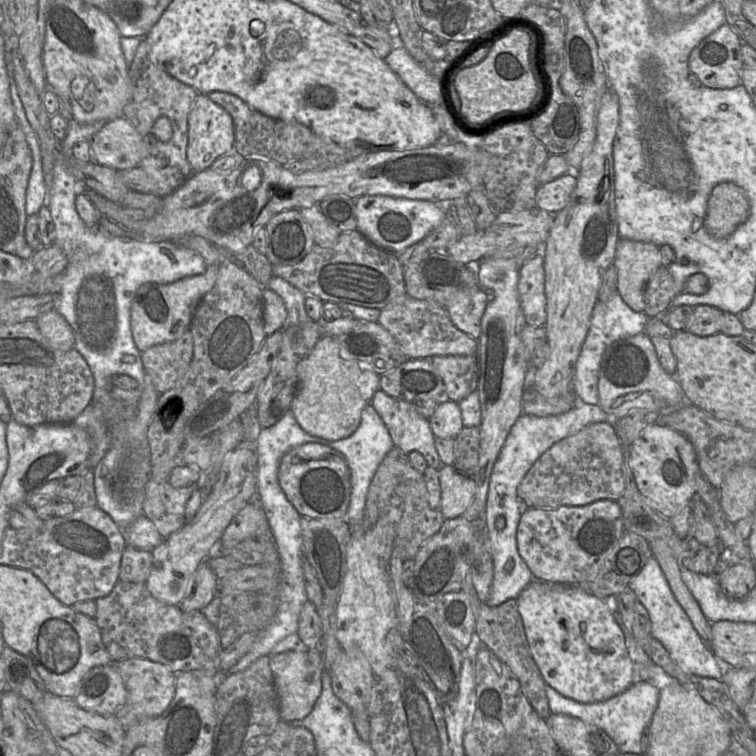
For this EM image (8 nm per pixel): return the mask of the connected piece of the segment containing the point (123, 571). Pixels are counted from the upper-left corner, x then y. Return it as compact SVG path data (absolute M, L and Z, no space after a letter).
M126 546L121 557L119 581L145 583L150 575L152 562L150 552Z

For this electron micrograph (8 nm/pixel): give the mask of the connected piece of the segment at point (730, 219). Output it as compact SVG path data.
M733 182L717 184L709 197L705 227L716 239L729 237L750 215L746 192Z

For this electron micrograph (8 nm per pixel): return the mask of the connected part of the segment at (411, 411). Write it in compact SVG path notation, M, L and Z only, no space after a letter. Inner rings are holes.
M378 389L371 401L377 413L386 425L394 447L408 455L410 452L420 453L428 466L440 470L444 465L435 449L429 420L420 415L414 403L396 399Z

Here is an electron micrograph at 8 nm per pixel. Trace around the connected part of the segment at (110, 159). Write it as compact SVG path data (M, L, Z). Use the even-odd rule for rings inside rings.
M124 116L107 121L90 140L93 162L117 171L140 164L146 154L146 143Z

